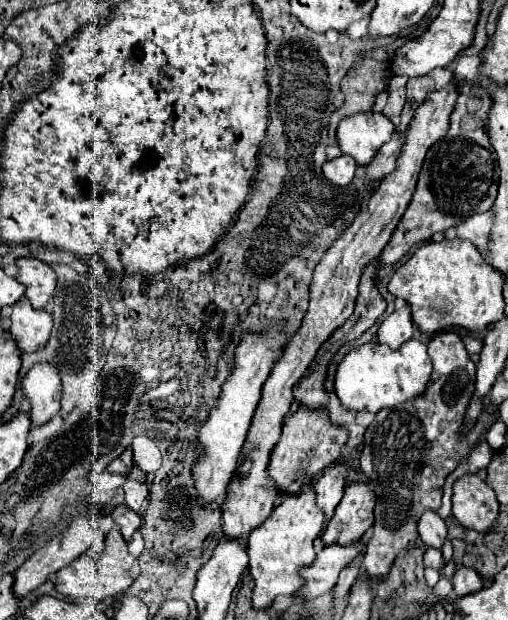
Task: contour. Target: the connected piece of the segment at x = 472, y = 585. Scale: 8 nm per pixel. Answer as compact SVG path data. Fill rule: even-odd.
M461 566L455 574L453 574L453 592L457 596L467 596L471 592L477 592L483 588L481 584L481 576L473 570L473 568L467 568L467 566Z

